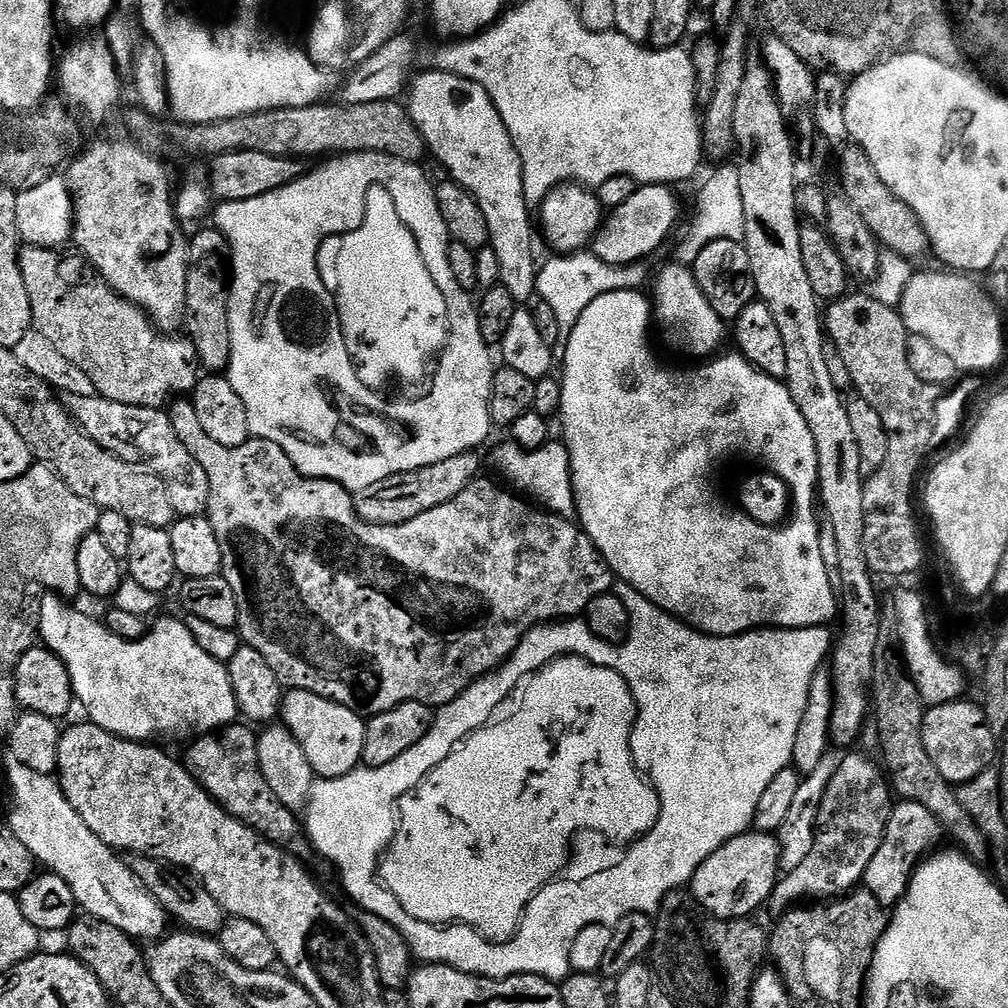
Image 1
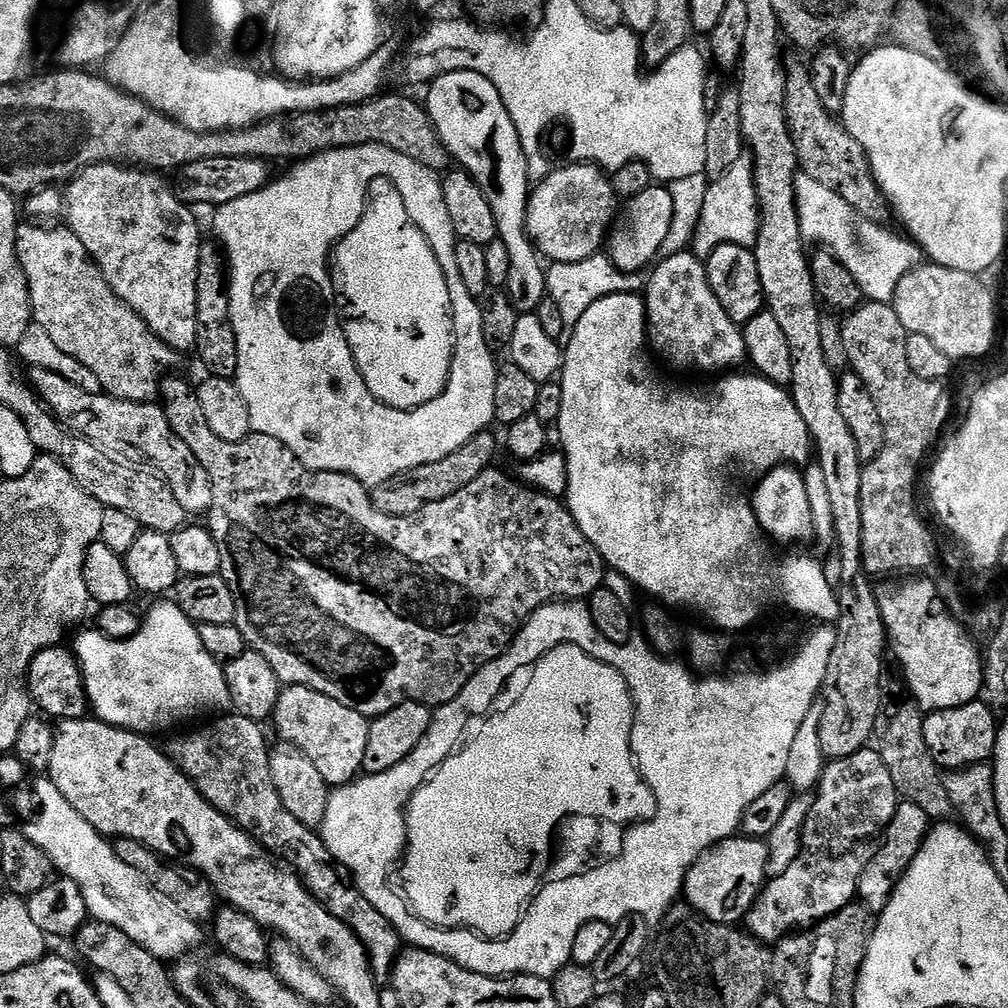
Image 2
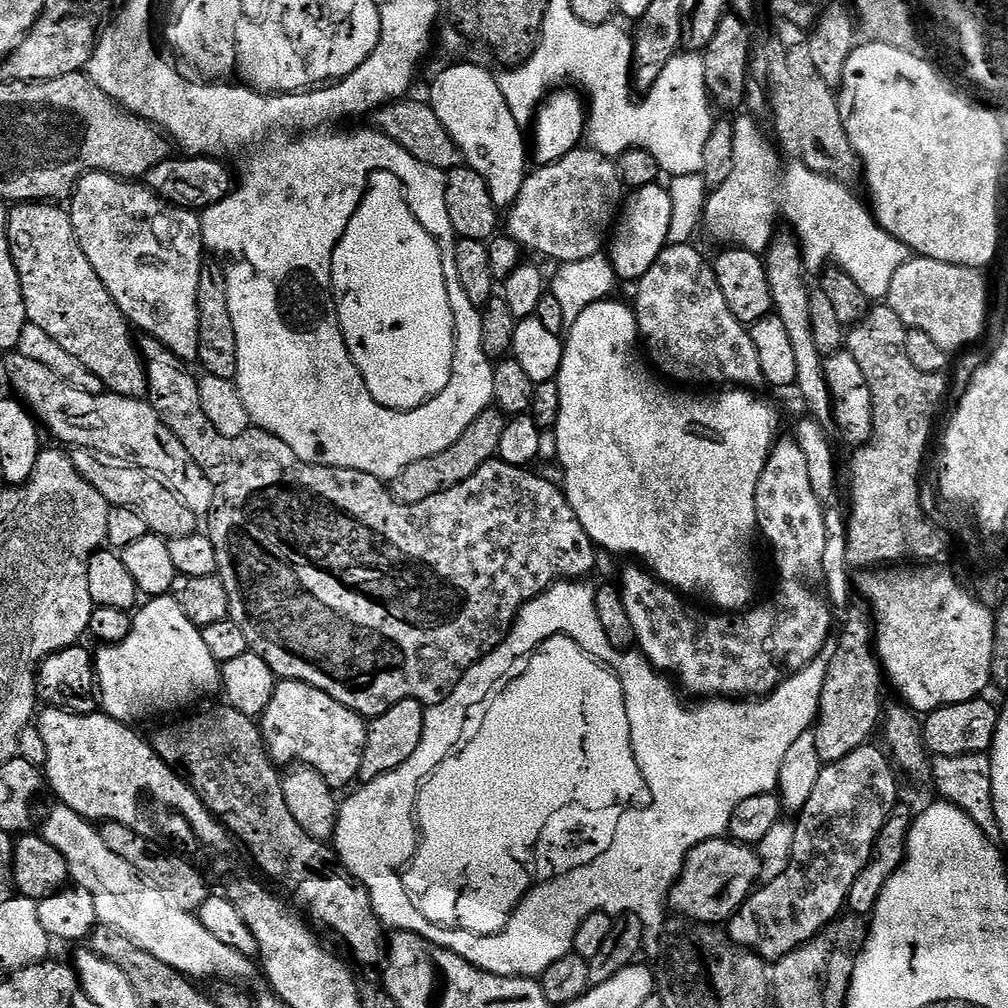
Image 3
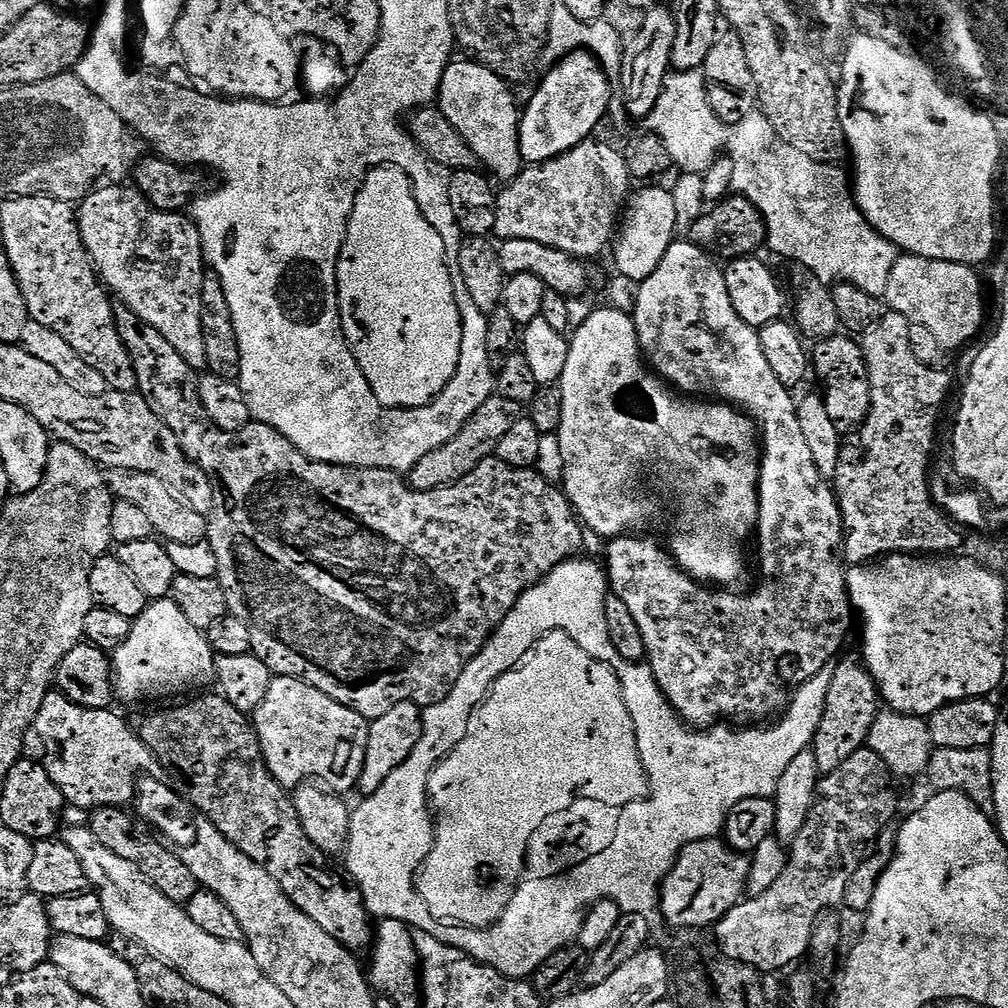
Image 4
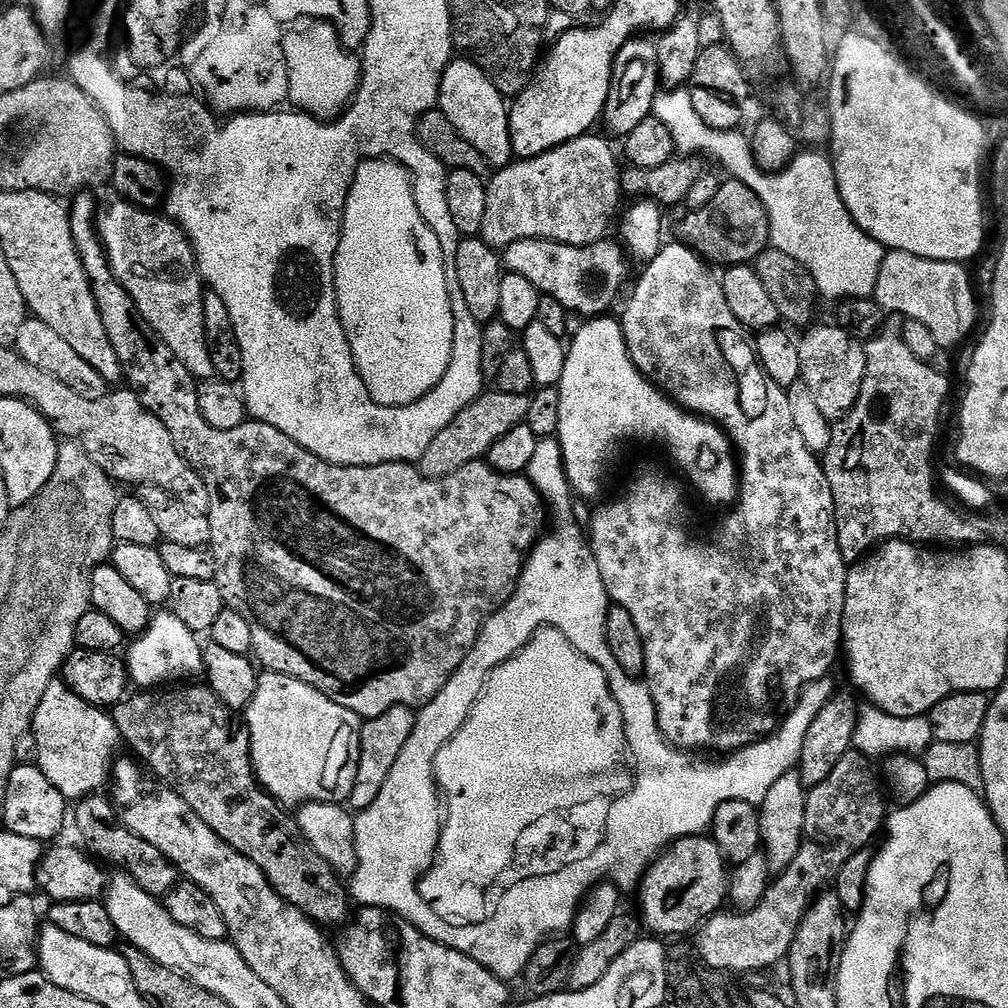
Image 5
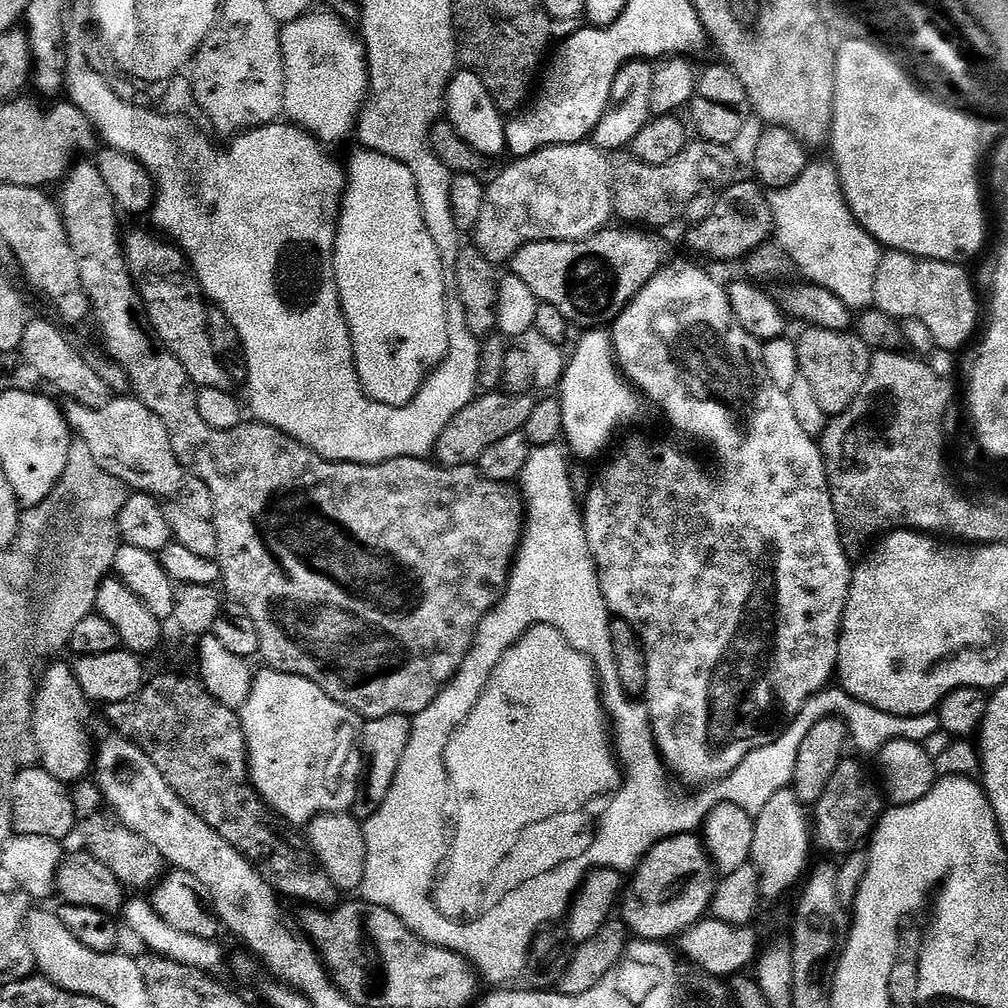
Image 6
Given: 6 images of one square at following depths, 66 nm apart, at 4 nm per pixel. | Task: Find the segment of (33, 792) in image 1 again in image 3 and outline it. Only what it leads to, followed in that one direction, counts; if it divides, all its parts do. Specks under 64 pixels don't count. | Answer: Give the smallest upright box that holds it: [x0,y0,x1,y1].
[42,806,258,982]

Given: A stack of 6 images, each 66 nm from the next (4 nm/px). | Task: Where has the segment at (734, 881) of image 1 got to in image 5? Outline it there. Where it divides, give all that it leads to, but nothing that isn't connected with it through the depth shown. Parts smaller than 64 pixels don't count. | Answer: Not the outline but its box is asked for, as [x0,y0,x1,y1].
[638,834,730,938]

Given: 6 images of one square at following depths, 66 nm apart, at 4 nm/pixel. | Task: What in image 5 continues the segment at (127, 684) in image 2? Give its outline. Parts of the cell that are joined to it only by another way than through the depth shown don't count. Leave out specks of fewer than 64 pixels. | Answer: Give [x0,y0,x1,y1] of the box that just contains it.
[126,610,204,690]

